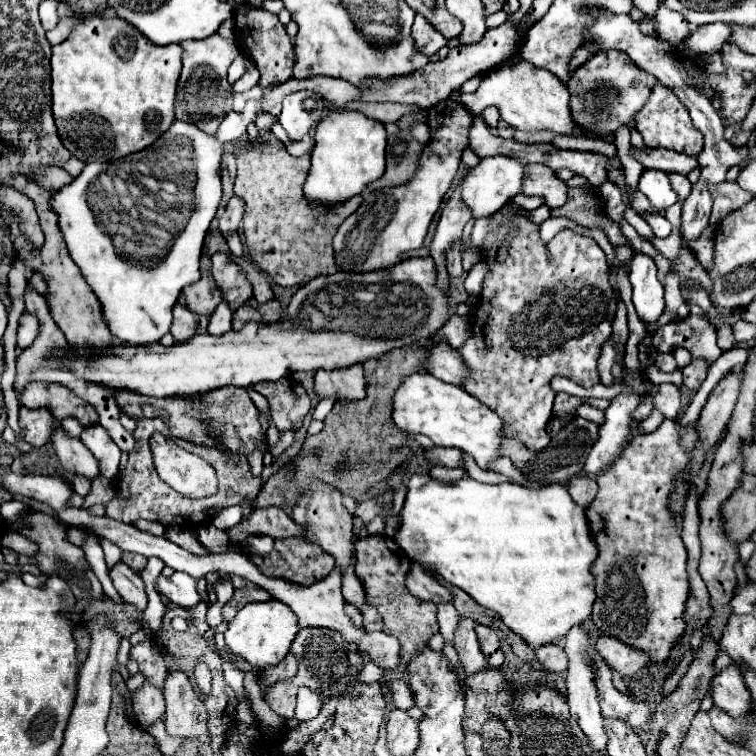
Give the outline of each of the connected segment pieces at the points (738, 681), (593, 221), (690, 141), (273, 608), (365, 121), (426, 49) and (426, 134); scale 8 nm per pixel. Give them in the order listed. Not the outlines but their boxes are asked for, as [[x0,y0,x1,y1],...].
[[709,664,751,716],[551,186,631,246],[635,82,703,154],[225,600,299,668],[305,112,387,210],[411,14,447,56],[410,123,430,145]]

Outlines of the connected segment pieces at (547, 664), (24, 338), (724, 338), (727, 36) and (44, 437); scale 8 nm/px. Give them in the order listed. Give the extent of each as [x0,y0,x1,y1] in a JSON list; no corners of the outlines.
[[537,644,567,672],[17,312,39,350],[717,324,735,352],[687,22,731,54],[19,408,59,448]]

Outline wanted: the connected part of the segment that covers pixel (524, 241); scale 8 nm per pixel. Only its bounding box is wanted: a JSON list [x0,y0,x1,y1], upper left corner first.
[459,206,615,450]

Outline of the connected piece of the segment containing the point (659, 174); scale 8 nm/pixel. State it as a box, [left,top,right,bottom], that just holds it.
[639,170,677,210]

